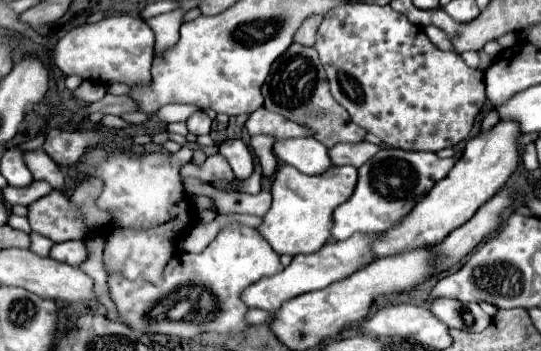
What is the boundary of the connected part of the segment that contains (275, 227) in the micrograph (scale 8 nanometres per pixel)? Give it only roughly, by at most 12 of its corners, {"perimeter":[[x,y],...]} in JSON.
{"perimeter":[[280,166],[258,230],[278,254],[316,252],[352,196],[354,166]]}

